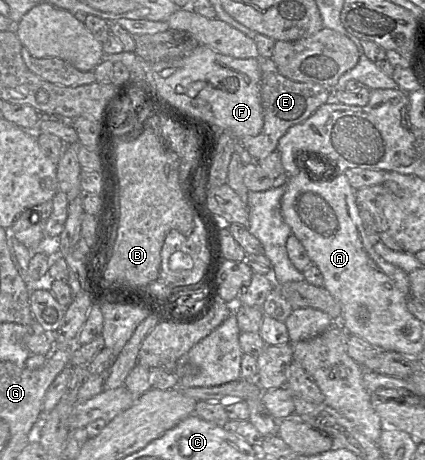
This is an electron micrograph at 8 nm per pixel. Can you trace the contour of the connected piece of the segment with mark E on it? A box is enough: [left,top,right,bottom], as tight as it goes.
[240,56,331,162]

